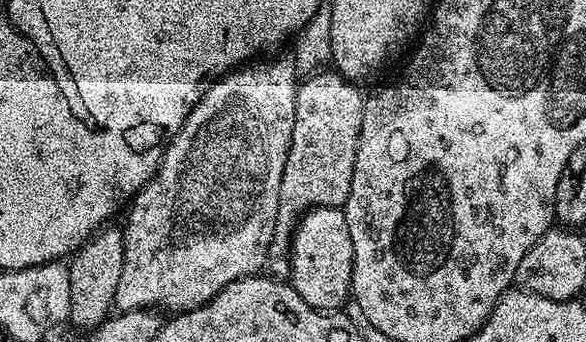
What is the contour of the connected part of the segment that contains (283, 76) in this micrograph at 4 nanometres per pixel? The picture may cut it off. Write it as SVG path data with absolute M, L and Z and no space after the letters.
M292 57L273 58L270 62L261 61L257 60L252 64L234 68L210 84L205 95L195 104L195 108L179 128L177 135L169 141L165 148L165 155L162 156L156 172L153 173L153 178L131 200L131 205L128 207L128 210L130 209L129 219L126 220L125 226L123 225L125 235L123 272L119 275L119 288L115 288L115 300L113 301L118 311L153 308L156 307L156 302L162 306L160 307L162 311L194 310L210 302L220 290L227 288L227 284L240 278L248 278L251 274L260 274L266 269L271 240L275 236L275 220L279 216L279 184L283 180L283 168L287 164L291 132L295 128L295 100L299 86L297 70L293 66Z

